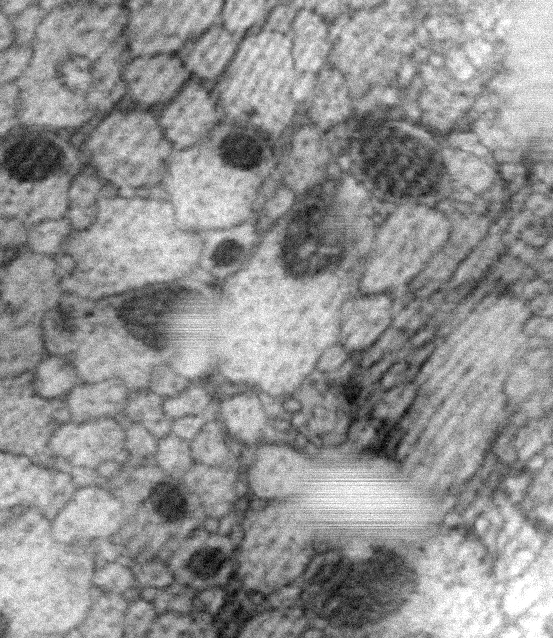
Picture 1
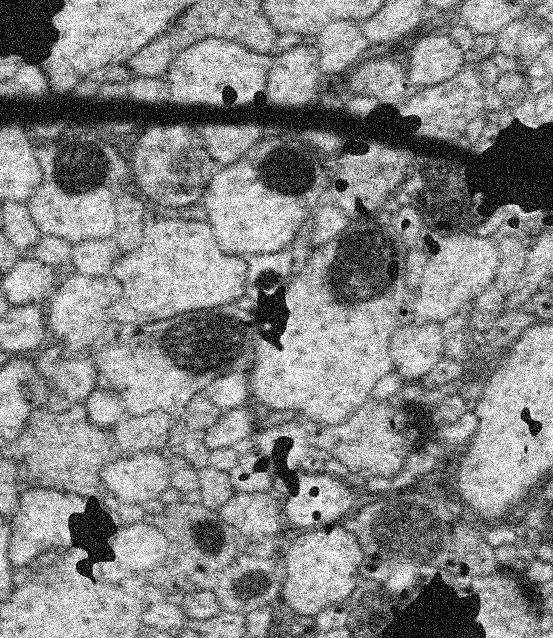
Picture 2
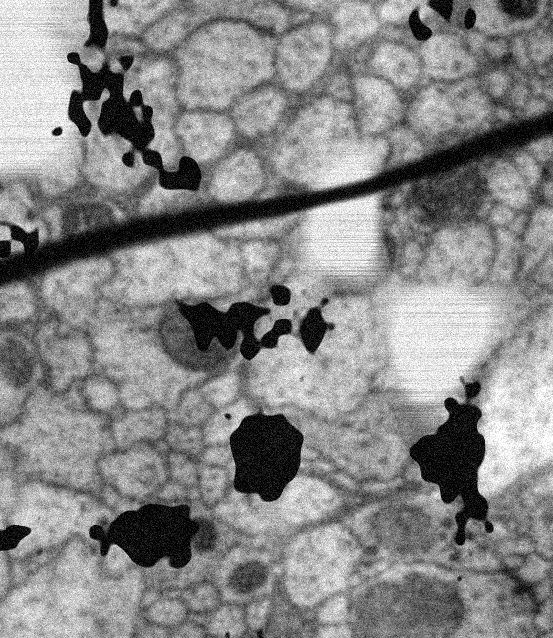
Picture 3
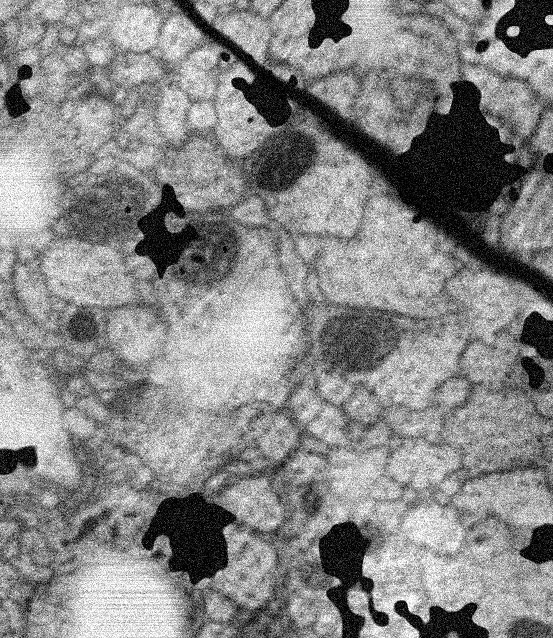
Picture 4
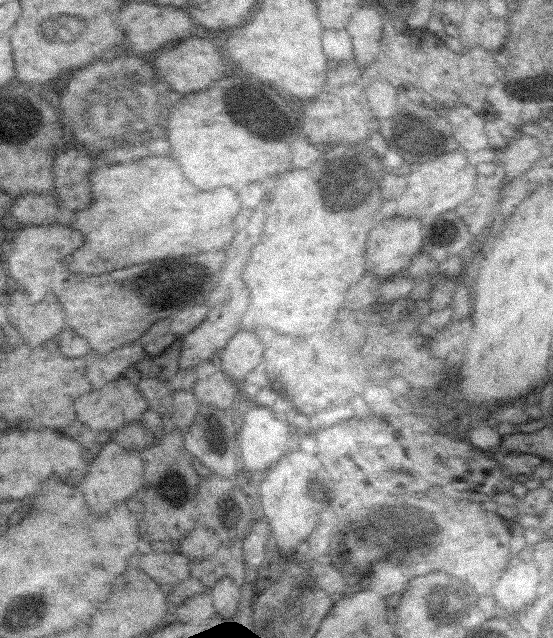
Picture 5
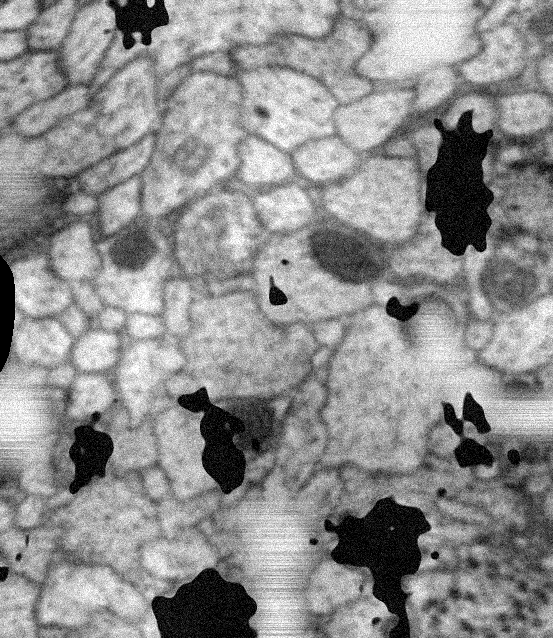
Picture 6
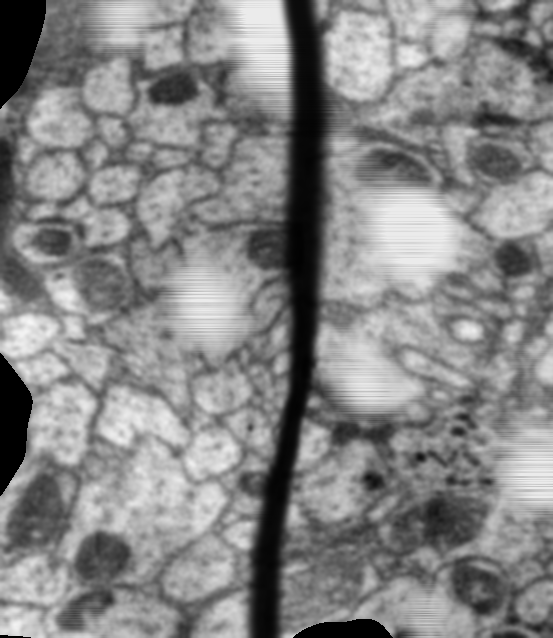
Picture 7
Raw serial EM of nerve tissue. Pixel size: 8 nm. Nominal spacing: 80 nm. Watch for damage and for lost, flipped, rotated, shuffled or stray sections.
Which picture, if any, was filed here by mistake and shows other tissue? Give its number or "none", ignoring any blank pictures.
none

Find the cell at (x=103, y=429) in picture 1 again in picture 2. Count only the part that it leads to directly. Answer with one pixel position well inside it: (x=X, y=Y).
(x=144, y=479)

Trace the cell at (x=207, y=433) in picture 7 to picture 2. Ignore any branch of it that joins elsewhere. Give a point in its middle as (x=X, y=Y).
(x=139, y=550)

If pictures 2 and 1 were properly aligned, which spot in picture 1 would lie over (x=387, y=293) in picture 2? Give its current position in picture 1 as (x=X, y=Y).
(x=339, y=255)

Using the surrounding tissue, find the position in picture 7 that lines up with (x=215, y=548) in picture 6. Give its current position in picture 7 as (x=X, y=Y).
(x=250, y=387)

